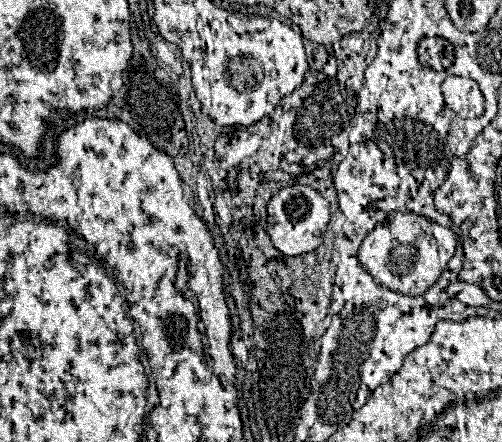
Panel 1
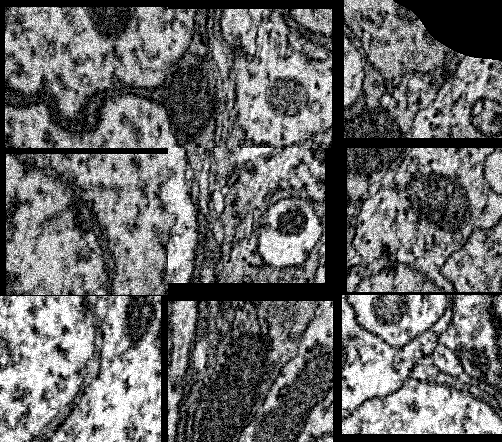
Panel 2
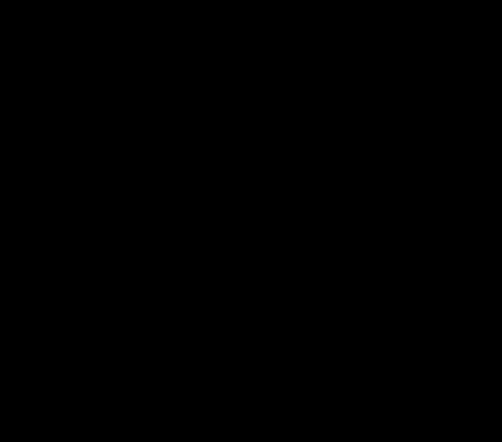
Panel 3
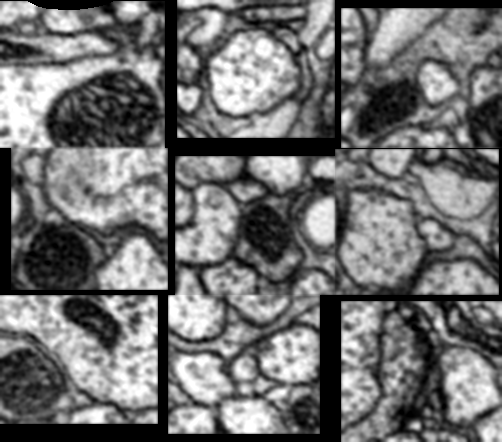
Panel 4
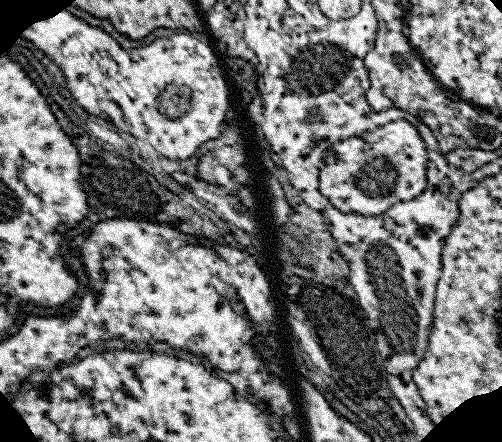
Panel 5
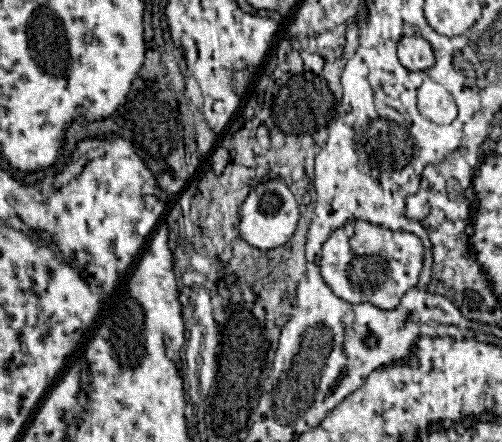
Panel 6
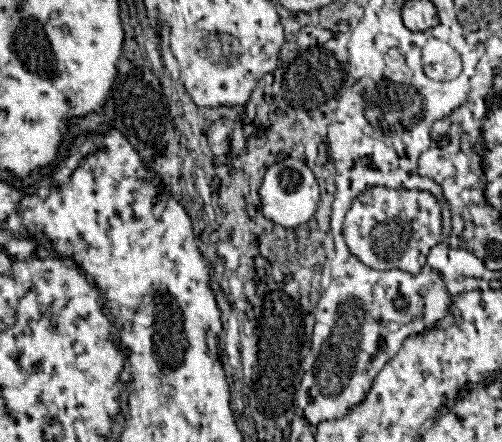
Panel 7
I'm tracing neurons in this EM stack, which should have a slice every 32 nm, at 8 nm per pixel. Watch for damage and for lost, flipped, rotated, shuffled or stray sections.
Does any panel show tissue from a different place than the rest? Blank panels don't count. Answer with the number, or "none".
4

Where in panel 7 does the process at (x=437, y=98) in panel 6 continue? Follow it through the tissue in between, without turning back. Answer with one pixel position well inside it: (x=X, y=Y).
(x=441, y=62)

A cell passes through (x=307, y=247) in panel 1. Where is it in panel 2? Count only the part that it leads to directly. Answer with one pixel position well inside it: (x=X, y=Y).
(x=290, y=230)

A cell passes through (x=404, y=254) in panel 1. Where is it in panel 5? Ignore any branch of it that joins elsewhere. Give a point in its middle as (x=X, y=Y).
(x=369, y=171)

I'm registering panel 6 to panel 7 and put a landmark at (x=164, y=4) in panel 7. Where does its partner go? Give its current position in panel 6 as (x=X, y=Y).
(x=193, y=28)

